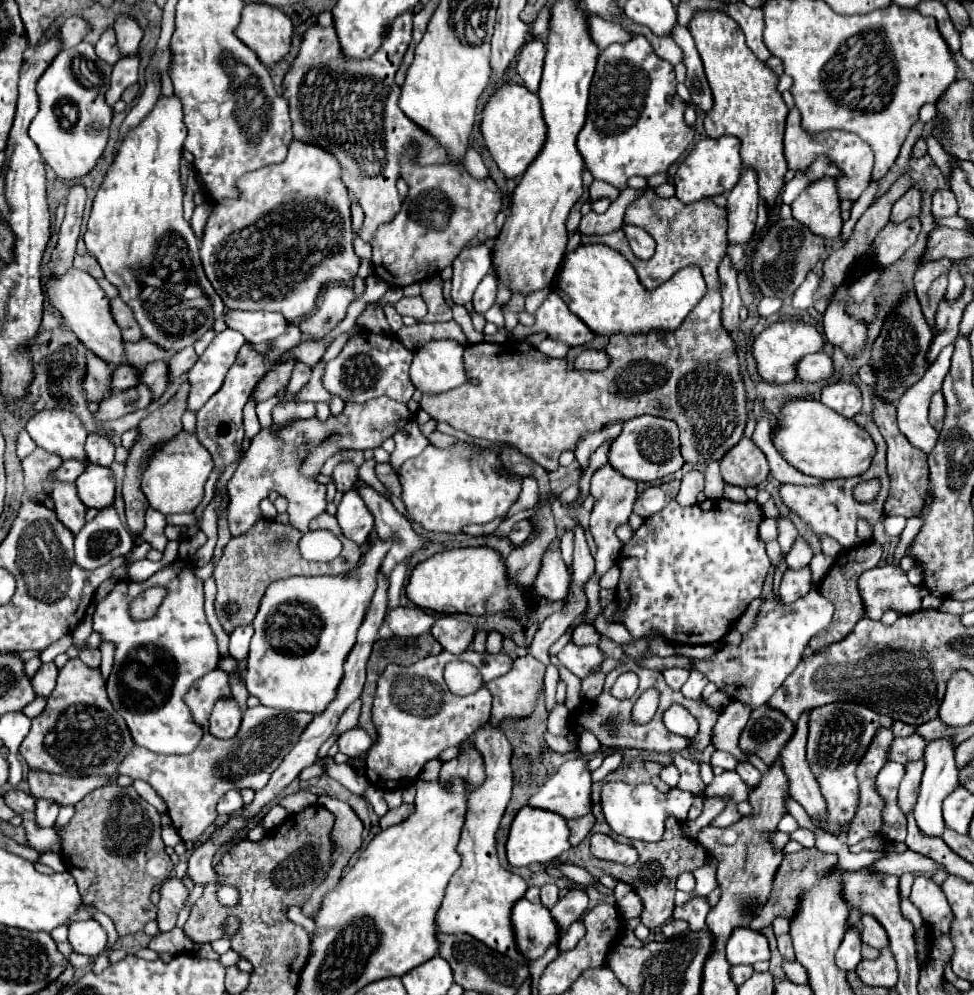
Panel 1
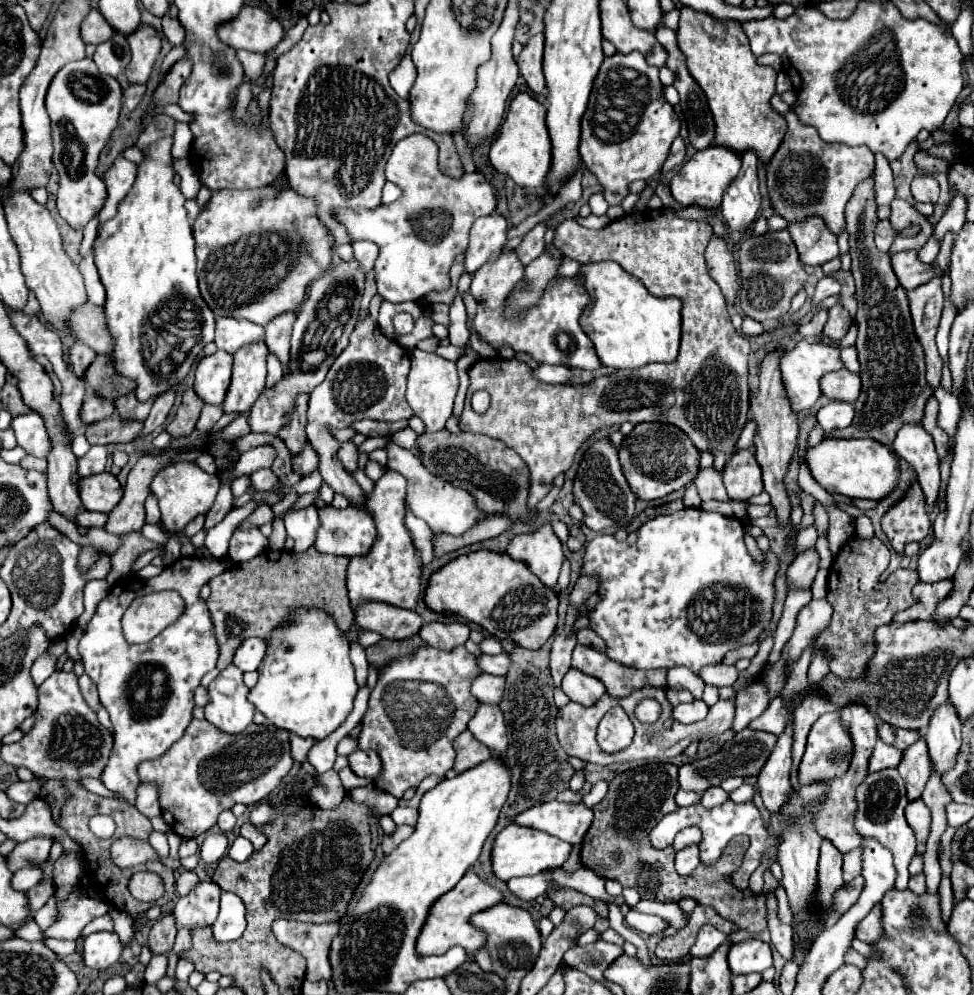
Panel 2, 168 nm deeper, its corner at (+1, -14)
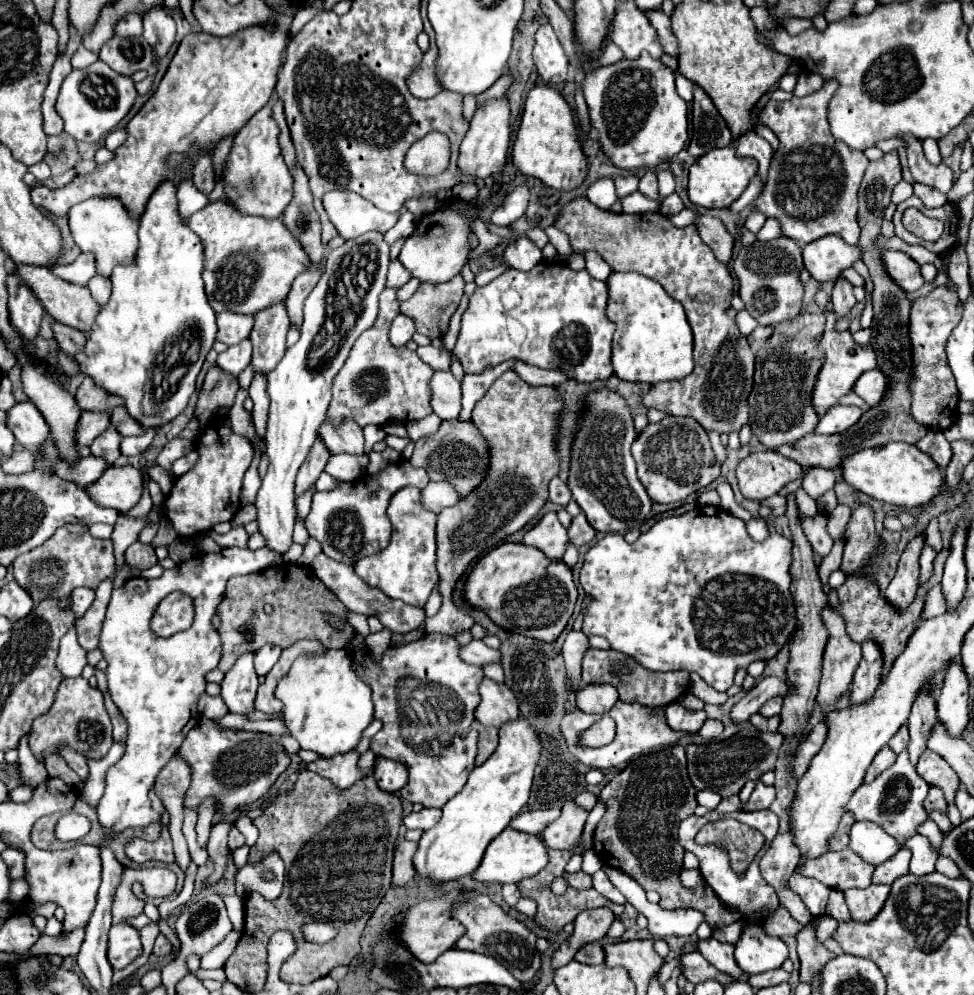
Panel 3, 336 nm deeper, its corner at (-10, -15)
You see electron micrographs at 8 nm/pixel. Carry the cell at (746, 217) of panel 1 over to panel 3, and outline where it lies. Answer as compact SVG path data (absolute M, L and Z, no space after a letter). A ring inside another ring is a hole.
M748 132L736 140L736 152L738 152L738 156L750 156L750 158L758 160L760 166L758 166L756 176L762 180L762 186L764 186L768 180L768 166L772 160L770 144L764 138L760 138L756 132Z

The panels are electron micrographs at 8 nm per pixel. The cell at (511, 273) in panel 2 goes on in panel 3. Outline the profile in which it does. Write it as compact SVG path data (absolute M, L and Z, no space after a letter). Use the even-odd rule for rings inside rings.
M518 238L510 242L504 254L500 256L502 264L516 270L532 270L540 260L542 260L540 248L536 248L528 238Z

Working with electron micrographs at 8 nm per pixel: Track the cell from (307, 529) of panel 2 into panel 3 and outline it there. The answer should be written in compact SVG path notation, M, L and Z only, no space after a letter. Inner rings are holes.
M308 538L308 542L304 544L304 554L300 556L298 564L310 564L314 560L314 556L318 556L322 552L320 544L314 540L314 538Z

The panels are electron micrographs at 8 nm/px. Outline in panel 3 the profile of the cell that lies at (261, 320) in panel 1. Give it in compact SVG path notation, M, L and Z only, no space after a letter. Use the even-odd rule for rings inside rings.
M222 312L218 314L216 340L224 342L226 346L234 346L246 340L252 328L254 328L254 316L236 316L236 312Z

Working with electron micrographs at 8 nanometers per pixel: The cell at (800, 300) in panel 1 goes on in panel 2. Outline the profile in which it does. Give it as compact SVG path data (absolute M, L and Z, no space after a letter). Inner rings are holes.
M823 277L819 283L817 283L817 289L815 289L815 297L811 301L811 307L817 305L821 299L825 297L831 297L831 295L837 295L841 291L841 285L839 281L835 281L833 277Z

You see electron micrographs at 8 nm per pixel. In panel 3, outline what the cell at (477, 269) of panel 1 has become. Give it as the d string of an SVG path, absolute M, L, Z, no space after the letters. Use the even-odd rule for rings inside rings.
M518 186L512 194L506 196L504 204L492 212L488 224L512 226L520 216L524 216L526 206L528 206L528 198L530 198L528 186Z

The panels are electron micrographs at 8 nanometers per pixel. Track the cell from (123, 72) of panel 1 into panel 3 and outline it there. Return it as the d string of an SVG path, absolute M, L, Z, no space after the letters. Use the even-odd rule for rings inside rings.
M160 6L152 8L152 12L144 14L144 40L152 46L156 60L160 62L176 38L176 24L172 16Z

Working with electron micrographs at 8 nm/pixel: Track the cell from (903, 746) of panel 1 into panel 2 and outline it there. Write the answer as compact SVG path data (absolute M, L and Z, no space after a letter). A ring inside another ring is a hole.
M877 739L877 745L871 753L871 759L869 759L869 773L873 771L881 771L885 767L897 767L897 763L901 761L901 751L897 751L895 747L887 745L885 741Z

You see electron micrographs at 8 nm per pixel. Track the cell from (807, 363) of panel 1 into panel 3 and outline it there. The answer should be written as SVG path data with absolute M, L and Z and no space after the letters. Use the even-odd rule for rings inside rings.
M868 370L864 372L856 382L854 382L854 392L868 404L868 406L876 406L880 402L880 396L884 396L884 388L886 388L886 380L884 374L878 370Z

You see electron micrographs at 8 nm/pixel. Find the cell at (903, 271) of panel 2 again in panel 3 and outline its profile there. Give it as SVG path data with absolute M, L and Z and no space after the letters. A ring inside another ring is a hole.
M886 250L884 264L888 268L888 274L906 292L916 292L924 284L924 278L920 274L920 264L914 262L908 254L898 252L898 250Z

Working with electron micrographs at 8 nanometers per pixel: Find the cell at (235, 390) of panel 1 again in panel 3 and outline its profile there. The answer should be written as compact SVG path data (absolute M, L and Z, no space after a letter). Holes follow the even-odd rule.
M284 304L268 308L254 316L252 342L252 368L254 374L268 374L276 368L286 352L286 332L290 330L288 316L284 316Z

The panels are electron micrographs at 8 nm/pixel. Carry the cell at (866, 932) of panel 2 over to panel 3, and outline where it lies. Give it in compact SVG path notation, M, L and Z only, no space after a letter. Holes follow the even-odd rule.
M872 884L864 890L850 888L850 890L844 892L844 898L846 898L850 914L856 922L870 922L878 916L888 894L890 894L890 886Z

